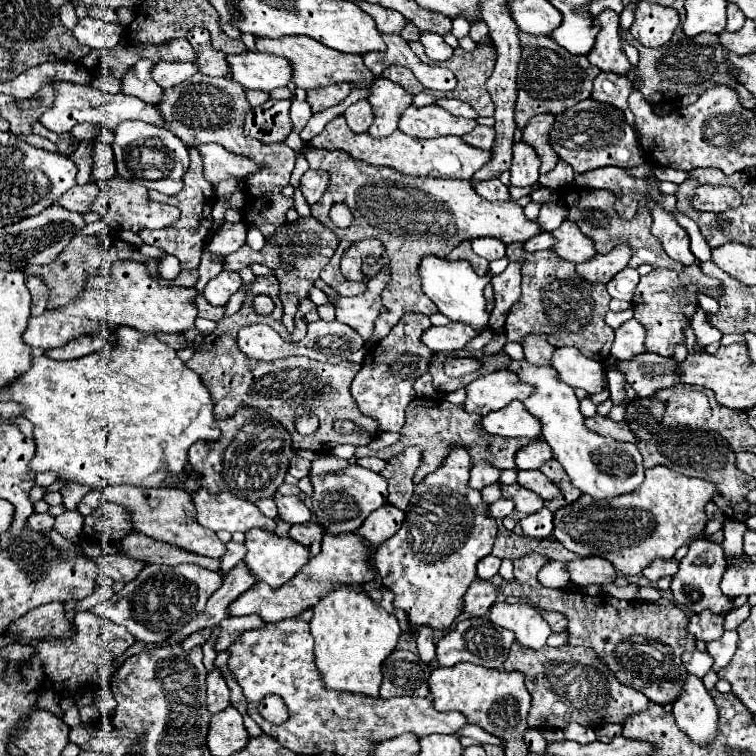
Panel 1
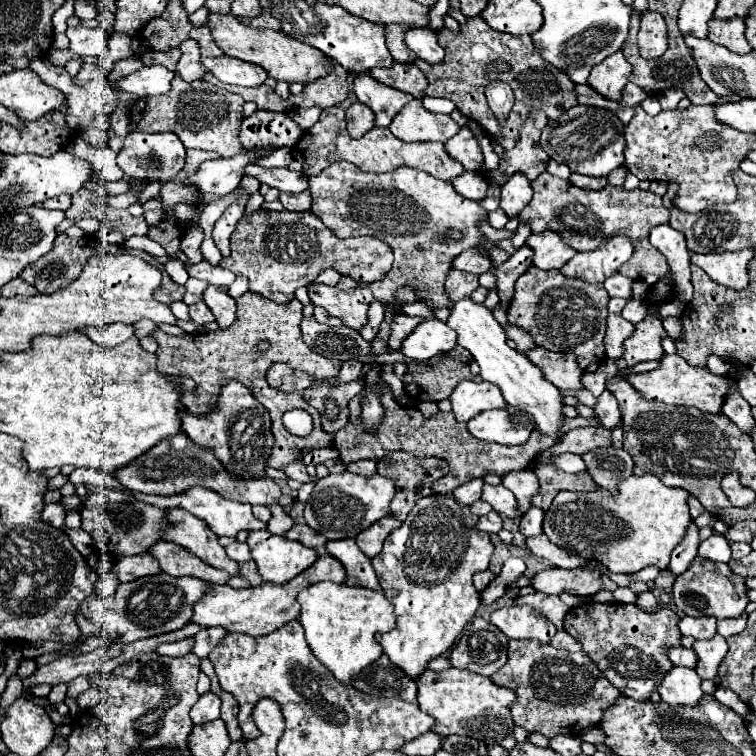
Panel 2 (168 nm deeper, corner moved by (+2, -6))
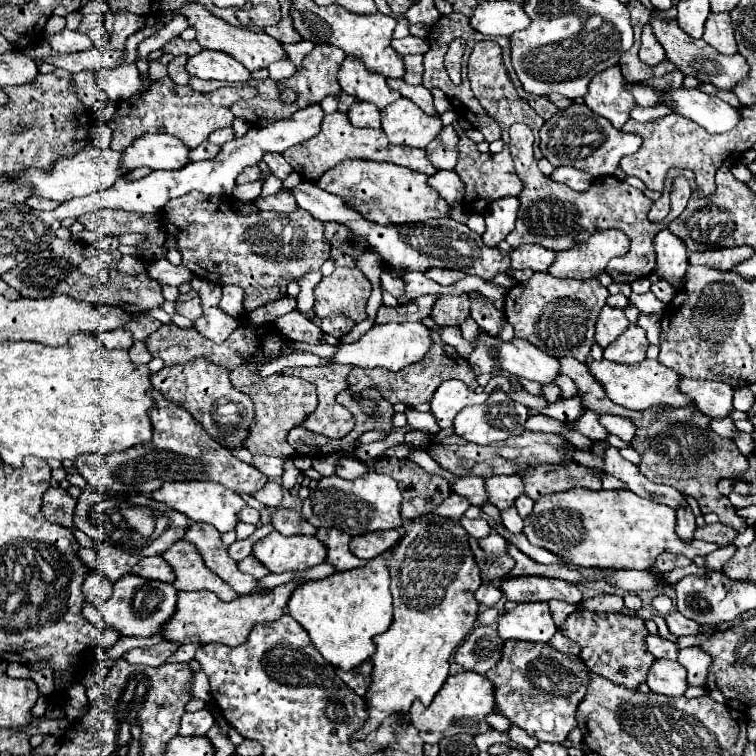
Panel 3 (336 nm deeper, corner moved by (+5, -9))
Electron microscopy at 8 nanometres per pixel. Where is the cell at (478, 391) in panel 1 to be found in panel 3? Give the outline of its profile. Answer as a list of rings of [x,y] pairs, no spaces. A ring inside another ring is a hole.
[[[444,380],[436,388],[436,394],[432,394],[430,412],[434,414],[438,426],[442,430],[446,430],[446,428],[452,428],[452,422],[462,408],[474,406],[474,404],[484,404],[486,398],[488,398],[488,392],[478,394],[460,380]]]

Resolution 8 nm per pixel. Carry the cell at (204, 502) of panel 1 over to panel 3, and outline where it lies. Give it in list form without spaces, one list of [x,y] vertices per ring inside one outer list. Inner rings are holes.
[[[164,482],[164,486],[160,490],[152,492],[152,498],[186,514],[194,522],[212,524],[218,532],[234,530],[234,526],[238,524],[238,518],[236,518],[238,510],[242,510],[246,506],[246,502],[236,492],[224,488],[216,482]]]

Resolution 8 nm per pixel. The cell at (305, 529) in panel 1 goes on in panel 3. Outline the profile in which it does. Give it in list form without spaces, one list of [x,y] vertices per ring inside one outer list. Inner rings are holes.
[[[288,508],[276,510],[270,518],[270,524],[274,526],[274,530],[278,530],[284,536],[296,536],[296,534],[314,536],[316,534],[316,528],[310,522],[306,522],[298,512]]]

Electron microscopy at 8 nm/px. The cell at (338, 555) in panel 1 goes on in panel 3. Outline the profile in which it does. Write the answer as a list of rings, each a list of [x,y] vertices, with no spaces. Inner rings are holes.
[[[298,580],[282,584],[274,590],[238,596],[234,602],[224,602],[208,590],[178,592],[176,614],[172,614],[172,618],[164,624],[164,630],[160,630],[160,636],[170,640],[170,642],[178,642],[178,644],[188,644],[188,642],[210,644],[210,642],[216,642],[216,644],[226,644],[226,646],[238,646],[246,640],[246,636],[250,634],[254,624],[272,622],[272,620],[278,620],[284,614],[288,598],[290,598],[290,594],[294,592],[296,586],[300,586]]]

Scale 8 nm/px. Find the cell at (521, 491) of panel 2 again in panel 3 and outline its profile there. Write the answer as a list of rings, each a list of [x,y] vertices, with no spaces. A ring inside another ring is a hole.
[[[492,476],[484,480],[484,488],[488,490],[488,502],[494,504],[498,510],[506,510],[514,504],[514,500],[524,494],[522,478],[512,476]]]

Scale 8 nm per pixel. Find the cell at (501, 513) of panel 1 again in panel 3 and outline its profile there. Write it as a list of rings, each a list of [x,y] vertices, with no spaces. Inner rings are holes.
[[[462,516],[460,520],[458,520],[458,524],[472,536],[472,538],[484,538],[484,536],[488,536],[490,532],[492,532],[492,528],[490,528],[490,524],[484,520],[484,518],[478,518],[478,520],[470,520],[470,518],[466,518],[466,516]]]

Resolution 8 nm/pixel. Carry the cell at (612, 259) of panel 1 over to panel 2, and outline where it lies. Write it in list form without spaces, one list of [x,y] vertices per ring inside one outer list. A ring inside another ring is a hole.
[[[617,235],[595,251],[577,253],[561,267],[561,273],[587,283],[603,283],[607,277],[619,271],[619,267],[631,257],[631,251],[631,241],[625,235]]]

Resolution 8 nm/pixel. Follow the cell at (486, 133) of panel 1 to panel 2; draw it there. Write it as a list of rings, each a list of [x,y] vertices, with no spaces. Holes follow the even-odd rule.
[[[463,127],[455,137],[449,139],[445,143],[445,149],[453,159],[463,163],[467,171],[479,171],[483,167],[483,151],[475,135],[467,127]]]

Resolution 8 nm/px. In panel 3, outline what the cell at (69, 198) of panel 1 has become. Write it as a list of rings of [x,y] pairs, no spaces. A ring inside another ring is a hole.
[[[30,196],[30,198],[26,200],[26,204],[28,204],[30,208],[34,208],[34,210],[54,210],[54,208],[58,208],[58,202],[46,200],[46,198],[38,198],[38,196]]]

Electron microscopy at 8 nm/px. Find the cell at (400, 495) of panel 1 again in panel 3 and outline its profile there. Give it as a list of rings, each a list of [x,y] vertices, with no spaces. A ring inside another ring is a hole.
[[[380,458],[374,466],[378,474],[388,474],[392,476],[402,494],[402,516],[404,518],[418,518],[438,504],[442,504],[450,494],[452,488],[450,484],[436,474],[428,474],[426,470],[420,468],[416,462],[407,458],[398,460],[398,458]]]

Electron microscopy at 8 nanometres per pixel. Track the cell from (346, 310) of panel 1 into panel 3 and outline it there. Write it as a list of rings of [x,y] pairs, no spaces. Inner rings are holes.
[[[336,268],[314,288],[314,312],[318,318],[346,314],[348,318],[366,320],[364,306],[370,298],[372,284],[356,268]]]

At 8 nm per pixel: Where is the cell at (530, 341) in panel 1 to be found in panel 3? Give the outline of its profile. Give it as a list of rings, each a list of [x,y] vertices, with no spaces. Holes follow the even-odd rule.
[[[470,296],[470,318],[474,318],[482,330],[494,336],[498,336],[500,324],[504,322],[504,314],[498,312],[492,302],[484,302],[478,296]]]

